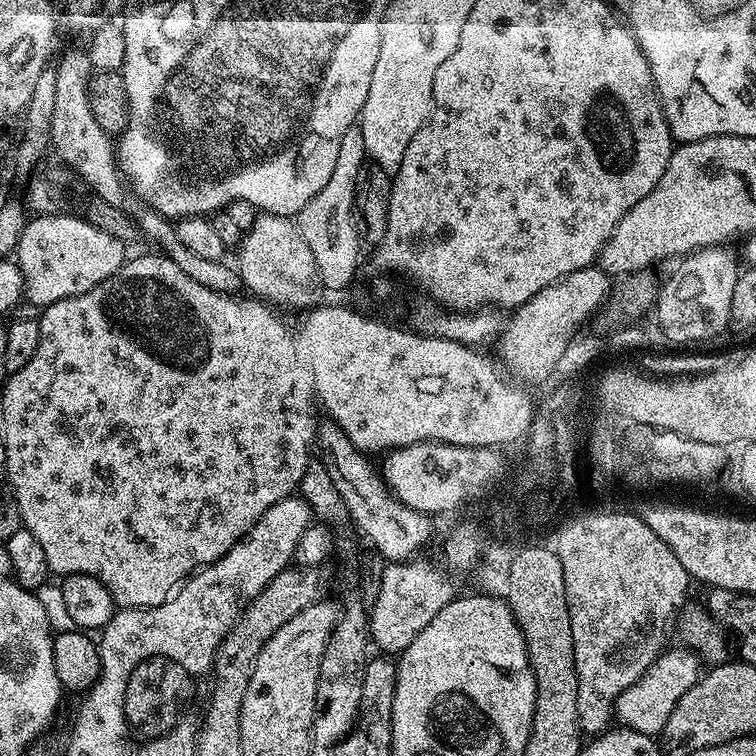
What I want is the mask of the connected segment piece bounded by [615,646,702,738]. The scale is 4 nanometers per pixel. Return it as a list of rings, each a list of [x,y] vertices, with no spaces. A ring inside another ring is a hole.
[[[669,647],[661,652],[659,658],[646,670],[646,674],[642,674],[642,678],[638,678],[634,686],[630,686],[630,690],[622,690],[622,694],[616,699],[615,719],[623,727],[638,730],[653,738],[663,733],[670,714],[674,714],[674,706],[682,702],[682,696],[702,675],[701,657],[691,647],[683,647]]]

